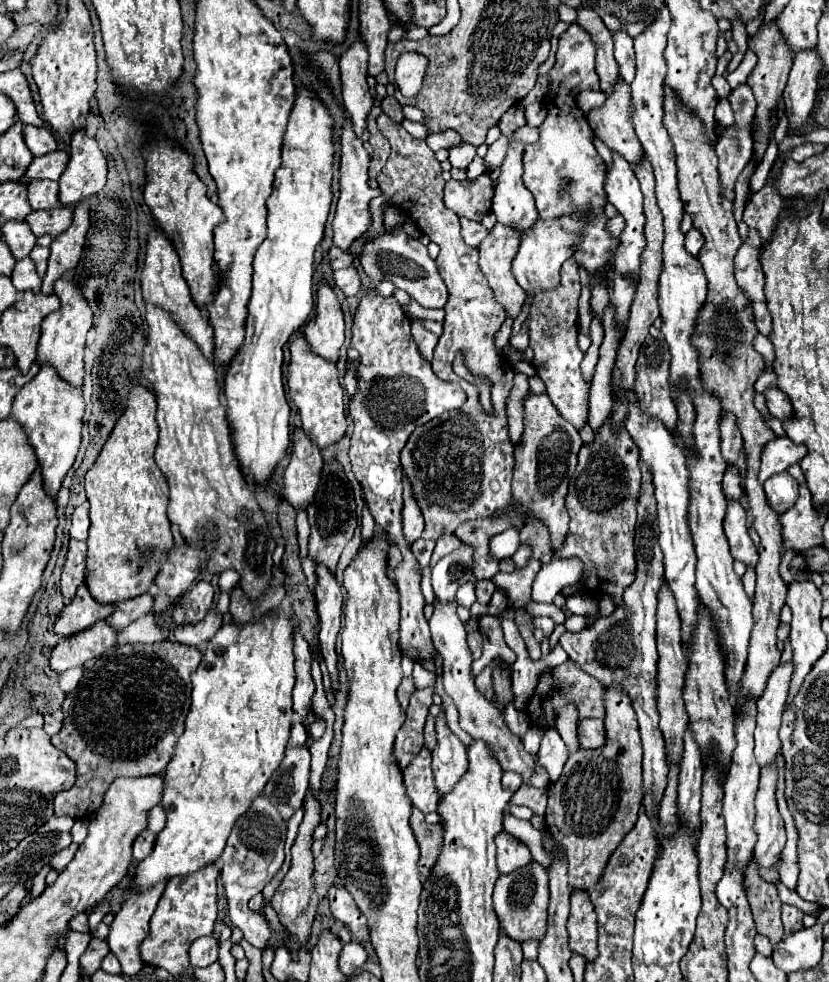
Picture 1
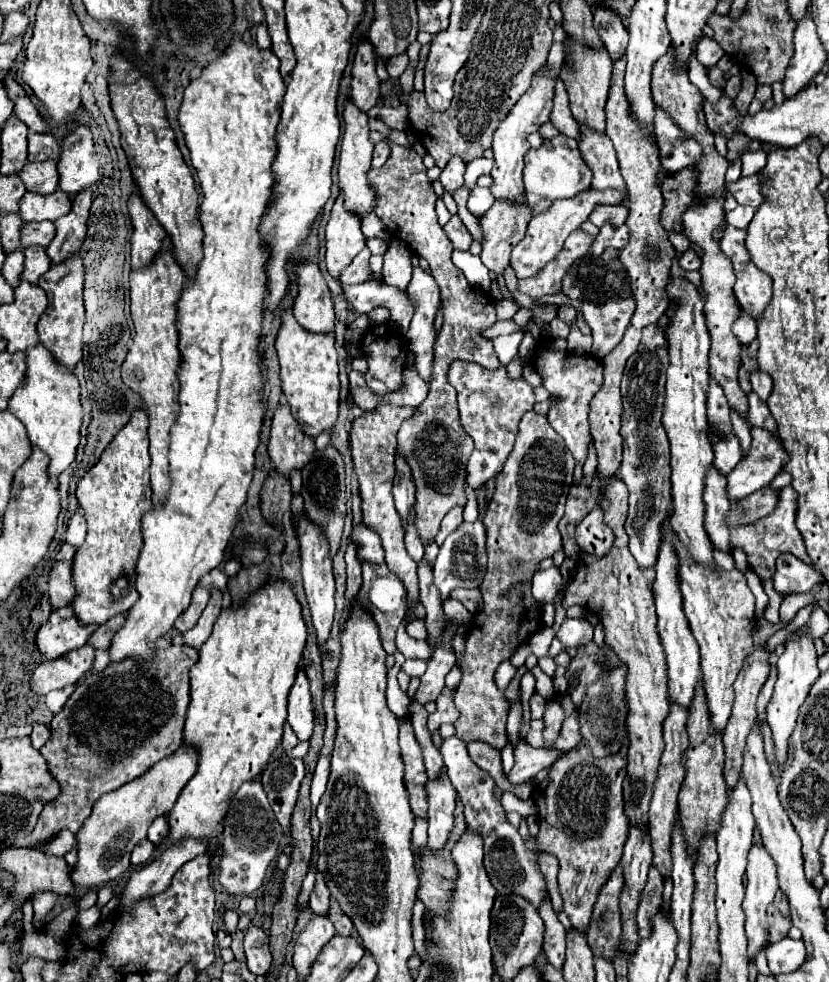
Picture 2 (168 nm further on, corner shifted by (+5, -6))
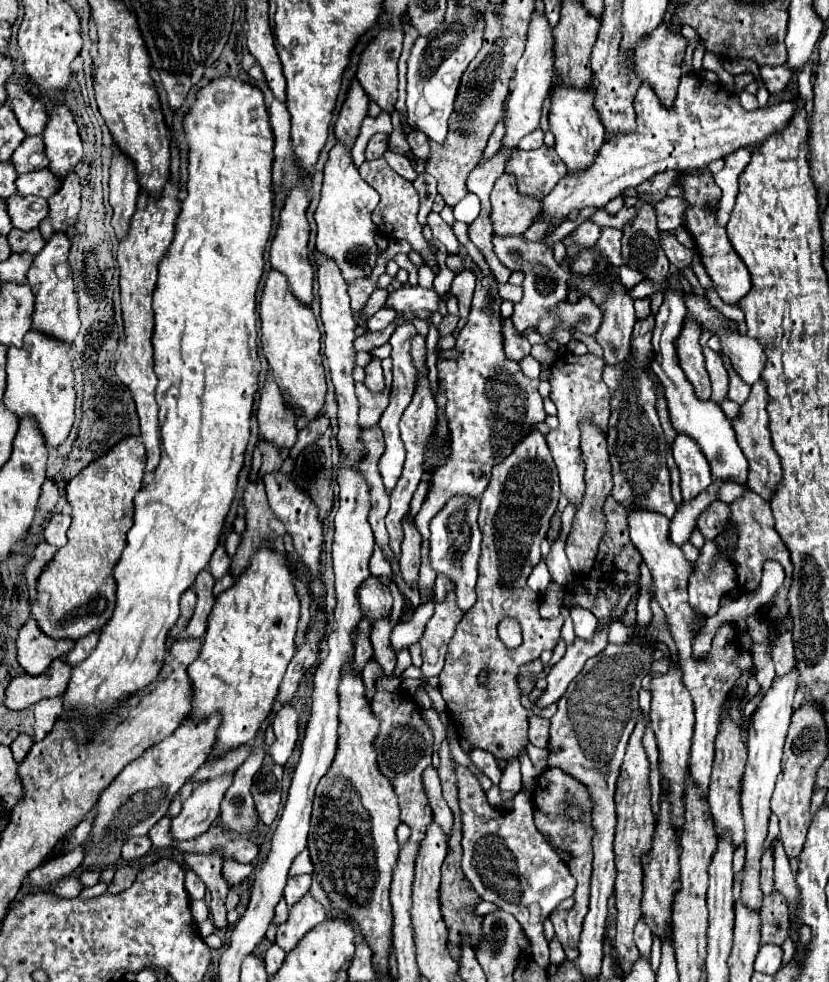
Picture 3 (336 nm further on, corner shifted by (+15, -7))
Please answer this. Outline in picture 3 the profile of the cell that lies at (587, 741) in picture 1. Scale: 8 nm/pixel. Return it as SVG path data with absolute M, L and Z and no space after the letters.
M529 717L529 741L535 745L535 747L547 747L549 743L549 719L543 719L543 717Z

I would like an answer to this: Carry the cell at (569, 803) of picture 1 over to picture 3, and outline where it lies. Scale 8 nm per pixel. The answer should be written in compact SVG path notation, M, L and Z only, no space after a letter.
M549 767L543 771L537 779L537 787L531 793L533 803L533 815L535 815L535 827L539 833L543 833L549 843L555 849L561 849L569 853L569 871L577 879L577 889L573 893L575 905L571 909L555 909L549 919L555 925L555 937L561 941L565 955L569 961L575 961L579 951L579 933L583 925L583 917L589 911L589 879L591 879L591 861L593 861L593 801L589 799L589 789L583 783L577 783L577 779L565 775L559 767Z

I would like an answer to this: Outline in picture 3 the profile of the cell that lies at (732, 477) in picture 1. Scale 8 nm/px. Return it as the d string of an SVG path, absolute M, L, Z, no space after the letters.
M671 275L669 283L673 283L673 287L669 287L669 291L665 291L665 299L663 305L659 309L659 313L655 315L655 329L653 329L653 349L655 349L655 361L653 361L653 371L657 373L657 377L661 379L663 387L665 387L665 397L667 397L667 405L669 405L669 413L671 413L671 423L673 427L677 427L679 433L691 435L691 439L695 439L703 451L703 455L707 457L709 465L711 465L711 473L713 479L731 479L735 483L745 483L747 481L747 459L737 443L737 437L733 435L733 427L727 421L725 413L721 411L719 405L715 405L713 401L699 401L693 393L693 385L685 379L681 367L679 367L679 359L677 359L677 349L675 349L675 339L681 333L681 327L685 323L685 317L689 311L685 311L685 299L681 299L683 295L683 285L681 285L681 275Z

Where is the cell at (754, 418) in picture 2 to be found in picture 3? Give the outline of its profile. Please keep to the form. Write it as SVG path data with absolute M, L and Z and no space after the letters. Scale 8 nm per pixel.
M729 367L729 399L743 405L747 399L749 399L749 393L751 393L751 387L747 383L741 383L741 379L735 375L735 371Z

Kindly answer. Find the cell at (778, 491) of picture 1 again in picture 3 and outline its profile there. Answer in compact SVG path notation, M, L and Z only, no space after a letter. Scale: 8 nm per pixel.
M715 501L701 513L701 519L697 521L697 527L701 529L705 539L715 539L723 533L723 529L729 525L729 521L731 521L729 503Z

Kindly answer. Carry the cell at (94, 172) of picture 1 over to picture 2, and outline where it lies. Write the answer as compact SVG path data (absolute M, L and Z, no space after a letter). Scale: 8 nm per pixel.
M77 126L69 136L65 136L57 164L61 176L59 188L69 196L91 188L99 180L99 156L89 128Z

